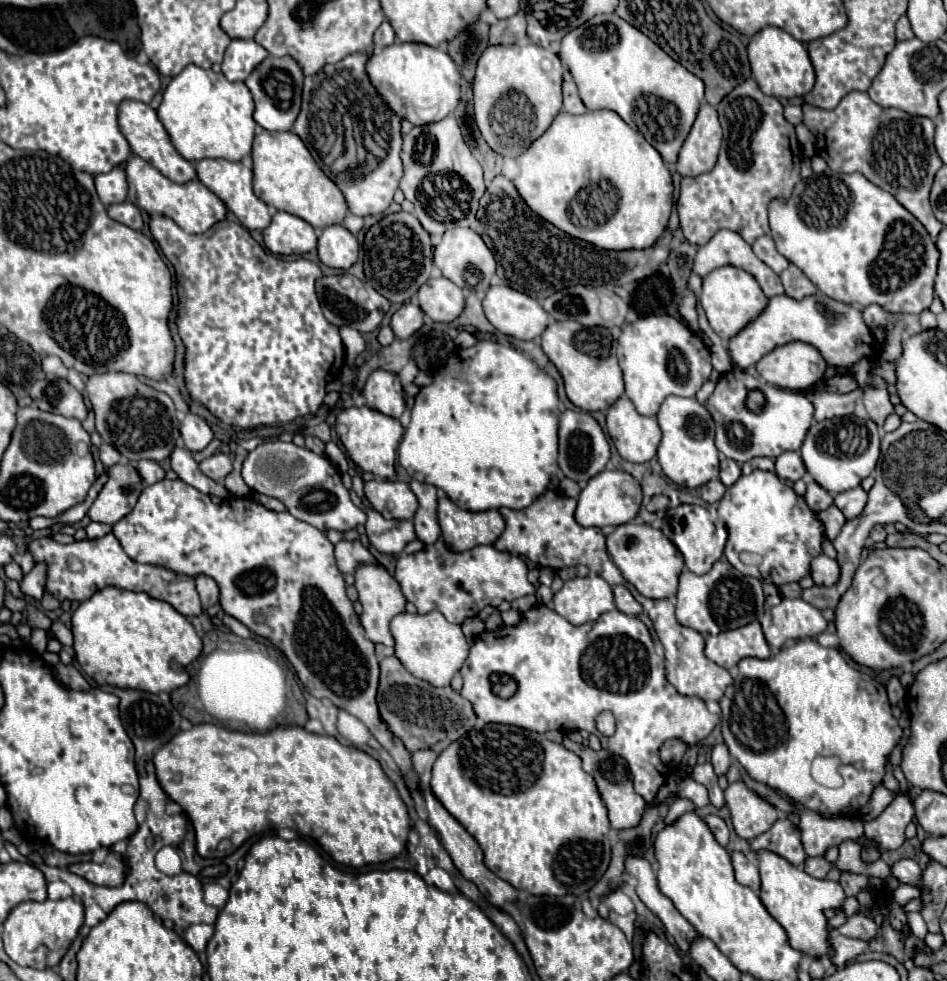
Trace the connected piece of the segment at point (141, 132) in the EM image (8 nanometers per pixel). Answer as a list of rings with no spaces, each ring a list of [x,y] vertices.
[[[136,100],[122,102],[120,112],[118,112],[118,124],[120,124],[120,132],[128,140],[132,152],[136,156],[140,156],[142,160],[146,160],[148,164],[152,164],[154,168],[158,168],[166,178],[174,180],[176,184],[186,184],[196,178],[196,168],[176,152],[176,148],[170,142],[170,136],[166,134],[162,122],[156,116],[156,110],[152,110],[150,104],[136,102]]]

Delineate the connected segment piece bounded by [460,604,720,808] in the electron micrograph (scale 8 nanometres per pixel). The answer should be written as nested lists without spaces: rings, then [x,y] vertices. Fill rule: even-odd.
[[[536,604],[526,614],[522,614],[520,624],[502,628],[498,632],[482,632],[476,636],[474,646],[470,648],[470,654],[460,672],[464,678],[460,694],[472,702],[478,718],[484,722],[514,724],[538,734],[544,734],[548,730],[588,730],[590,734],[598,734],[594,728],[594,718],[602,710],[610,710],[616,718],[616,732],[610,738],[598,734],[602,748],[622,756],[628,762],[634,776],[634,788],[648,804],[670,804],[678,796],[692,800],[698,808],[708,804],[708,792],[704,786],[696,784],[690,778],[682,782],[678,782],[678,778],[670,778],[670,770],[660,764],[658,750],[668,738],[678,738],[688,746],[696,746],[714,730],[714,726],[720,722],[720,716],[708,712],[704,700],[682,696],[672,684],[668,684],[664,660],[656,654],[646,624],[636,616],[628,616],[620,610],[610,610],[604,612],[596,622],[574,626],[548,606]],[[508,678],[512,678],[518,688],[508,688]]]

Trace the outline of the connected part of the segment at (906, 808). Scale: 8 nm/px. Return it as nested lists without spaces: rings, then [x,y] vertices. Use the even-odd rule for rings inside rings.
[[[900,792],[886,806],[886,810],[864,824],[864,836],[882,850],[896,850],[904,844],[904,830],[914,818],[914,806],[908,792]]]

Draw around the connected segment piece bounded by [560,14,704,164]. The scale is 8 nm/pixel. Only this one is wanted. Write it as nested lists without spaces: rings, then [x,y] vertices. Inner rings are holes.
[[[616,14],[594,16],[568,32],[562,38],[560,60],[572,72],[588,110],[614,110],[628,126],[634,128],[636,124],[638,132],[662,154],[664,162],[676,162],[704,100],[704,84],[698,76],[682,68],[648,36]]]

